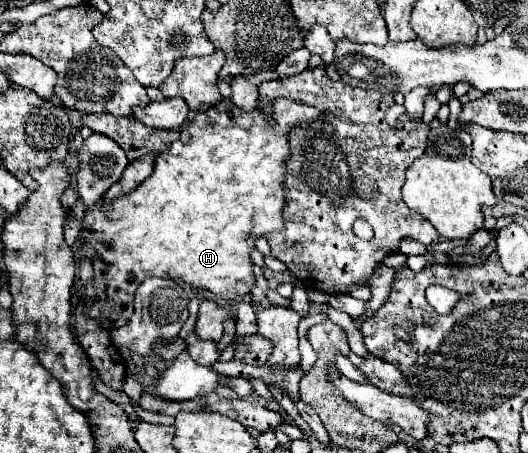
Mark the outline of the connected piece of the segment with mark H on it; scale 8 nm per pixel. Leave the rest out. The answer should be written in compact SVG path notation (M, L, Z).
M227 98L227 100L221 100L217 106L209 108L207 112L199 112L181 132L181 138L175 140L171 144L171 148L167 148L165 152L161 152L157 158L155 158L155 168L153 168L153 174L141 182L141 186L137 186L135 190L115 198L111 202L109 208L105 208L103 204L97 204L93 208L87 208L85 210L85 216L83 216L83 228L79 232L79 238L81 238L81 246L79 246L79 258L87 256L91 262L93 262L93 282L81 282L77 280L73 284L73 292L77 294L79 302L83 302L83 312L93 318L101 328L105 330L111 330L111 328L121 328L125 326L125 322L131 318L133 314L133 296L135 296L135 290L139 288L139 284L149 278L149 276L157 276L157 278L171 278L171 280L183 280L187 286L195 286L199 290L209 290L213 292L217 298L223 298L223 300L235 300L235 298L241 298L245 294L251 292L251 288L255 286L255 278L253 278L253 270L251 270L251 256L249 252L255 248L255 240L267 232L273 232L273 230L283 230L285 228L285 222L281 218L281 210L285 206L285 190L283 190L283 176L285 176L285 162L289 158L289 142L287 142L287 134L293 126L305 122L305 120L317 120L321 118L321 112L317 108L311 108L311 106L305 106L305 104L297 104L293 100L287 100L287 98L279 98L275 100L273 104L275 108L275 114L273 114L273 122L267 122L267 118L263 116L261 110L253 110L249 114L245 114L243 110L237 110L237 106L233 106L233 102Z

